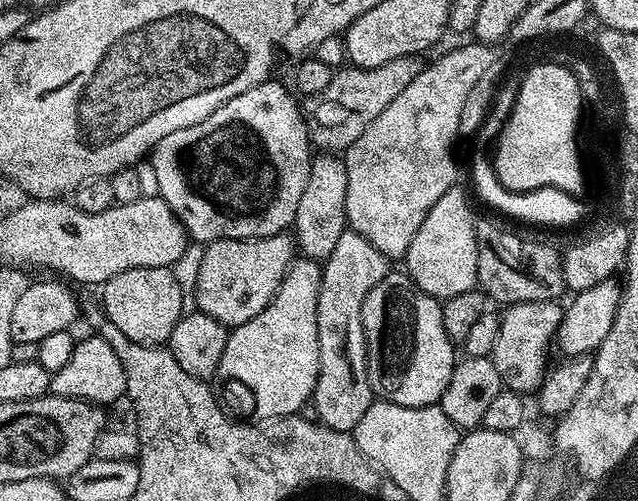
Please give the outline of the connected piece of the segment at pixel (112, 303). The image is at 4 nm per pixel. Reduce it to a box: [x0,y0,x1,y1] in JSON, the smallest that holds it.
[100,267,184,346]

